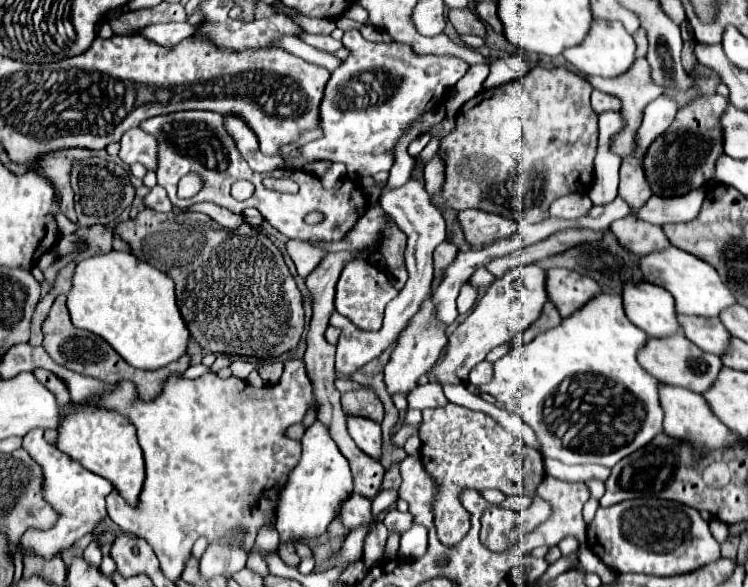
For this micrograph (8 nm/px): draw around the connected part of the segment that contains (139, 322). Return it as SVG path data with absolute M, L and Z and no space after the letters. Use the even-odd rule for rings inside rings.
M110 250L106 254L90 256L76 264L72 274L72 288L66 296L66 306L70 310L72 324L80 330L88 330L104 338L130 366L156 370L164 368L168 362L178 360L188 350L190 332L180 316L180 310L174 300L174 282L158 268L150 266L144 260L138 260L132 252Z

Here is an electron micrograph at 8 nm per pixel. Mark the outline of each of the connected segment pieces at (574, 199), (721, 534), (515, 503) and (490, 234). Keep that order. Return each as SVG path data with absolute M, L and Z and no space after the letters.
M568 194L568 196L562 196L552 202L550 216L574 220L574 218L584 216L590 208L592 208L592 202L586 194Z
M716 518L710 520L710 532L712 532L712 536L714 536L718 542L724 542L724 540L728 538L728 526L726 526L724 522L716 520Z
M512 496L512 498L506 498L502 504L504 504L508 510L528 510L530 500L524 498L524 496Z
M464 210L458 212L456 218L460 222L466 242L472 246L486 246L498 238L508 238L518 232L516 222L482 210Z

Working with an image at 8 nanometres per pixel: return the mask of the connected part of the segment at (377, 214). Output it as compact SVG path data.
M372 204L364 216L356 222L356 228L352 228L352 232L348 232L342 240L336 240L336 242L308 242L310 246L316 246L316 248L322 248L326 252L338 252L338 250L364 250L366 246L370 244L376 244L380 240L380 232L382 232L382 226L384 226L384 210L380 210L378 204Z

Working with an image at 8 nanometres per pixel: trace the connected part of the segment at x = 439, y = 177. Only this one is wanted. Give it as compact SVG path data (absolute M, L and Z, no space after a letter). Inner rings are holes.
M438 154L426 164L424 180L426 180L426 190L428 190L428 194L436 194L436 192L440 190L440 186L444 184L444 166L442 166Z

